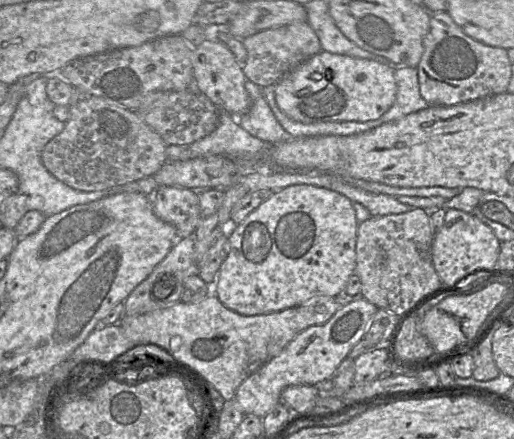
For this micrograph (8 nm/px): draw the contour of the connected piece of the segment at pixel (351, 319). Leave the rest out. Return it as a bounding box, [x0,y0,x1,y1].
[234,296,378,417]

